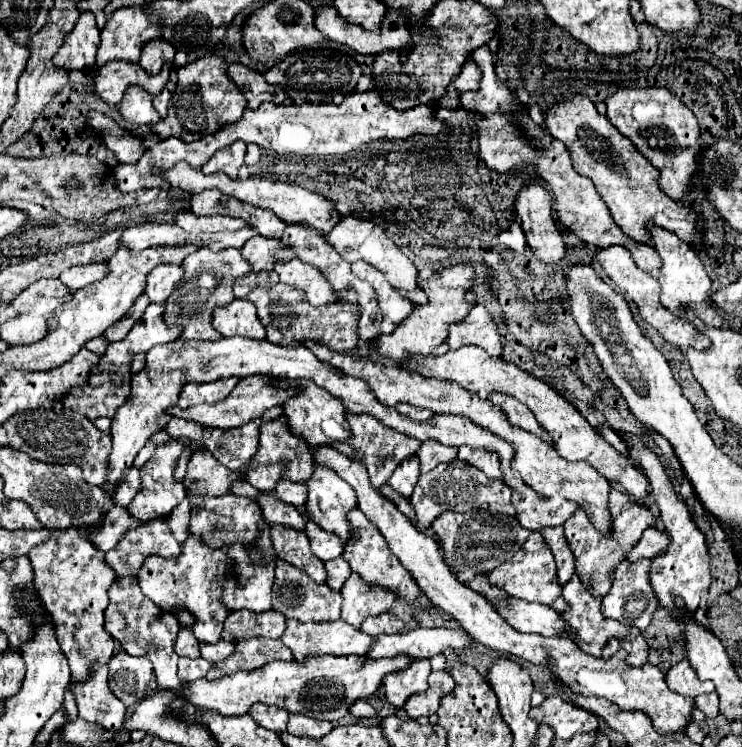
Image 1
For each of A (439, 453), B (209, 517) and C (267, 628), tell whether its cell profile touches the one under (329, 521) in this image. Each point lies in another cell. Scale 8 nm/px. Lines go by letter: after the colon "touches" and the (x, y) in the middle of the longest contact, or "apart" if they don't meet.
A: apart
B: apart
C: apart

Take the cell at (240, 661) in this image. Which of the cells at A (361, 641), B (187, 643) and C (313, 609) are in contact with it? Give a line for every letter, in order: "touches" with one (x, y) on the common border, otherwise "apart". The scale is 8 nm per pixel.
A: touches (287, 648)
B: apart
C: apart

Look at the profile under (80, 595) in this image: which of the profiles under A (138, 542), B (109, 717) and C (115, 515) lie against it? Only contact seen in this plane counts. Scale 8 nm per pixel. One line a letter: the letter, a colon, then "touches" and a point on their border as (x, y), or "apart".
A: touches (109, 566)
B: touches (90, 674)
C: touches (90, 538)

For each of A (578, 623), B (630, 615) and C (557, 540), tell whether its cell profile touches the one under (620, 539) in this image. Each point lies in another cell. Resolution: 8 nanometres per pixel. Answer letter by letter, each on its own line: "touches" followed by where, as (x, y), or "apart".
A: touches (587, 585)
B: touches (613, 578)
C: touches (570, 548)

